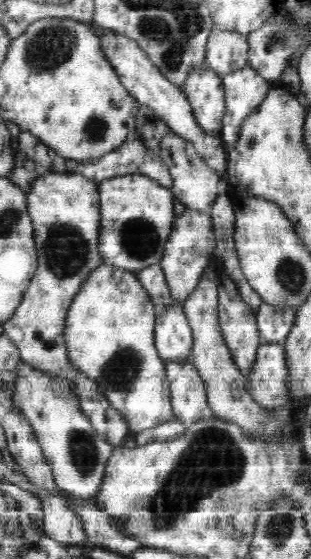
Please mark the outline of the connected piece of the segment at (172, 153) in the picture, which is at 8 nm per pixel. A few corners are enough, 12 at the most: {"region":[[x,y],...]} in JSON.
{"region":[[170,130],[159,156],[175,199],[210,210],[222,177]]}

